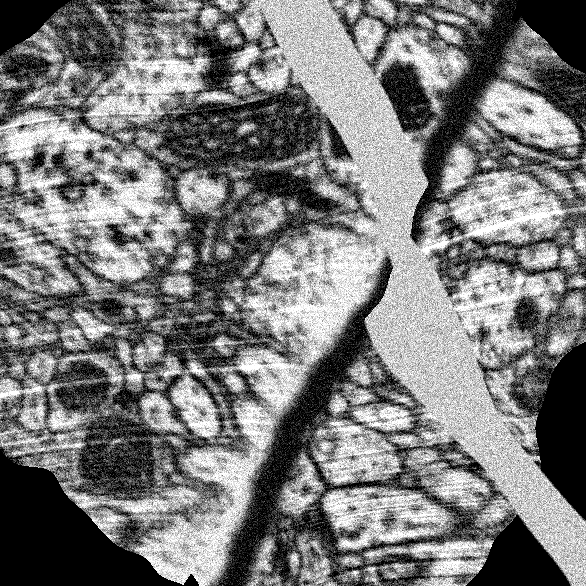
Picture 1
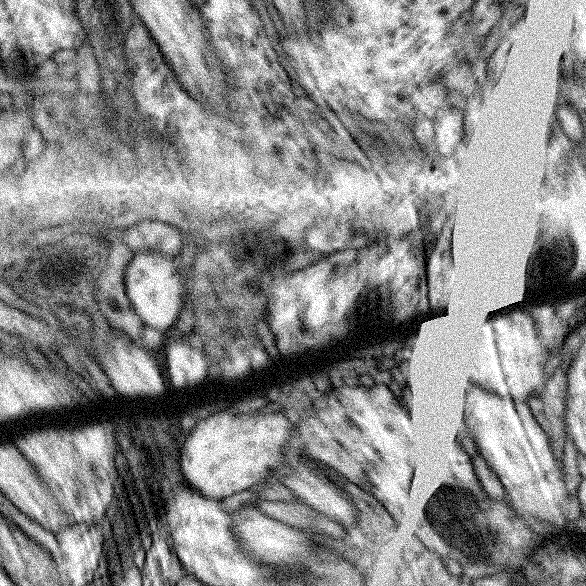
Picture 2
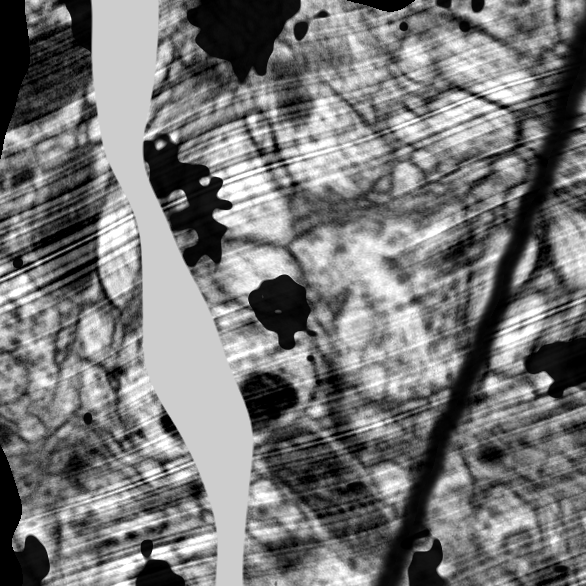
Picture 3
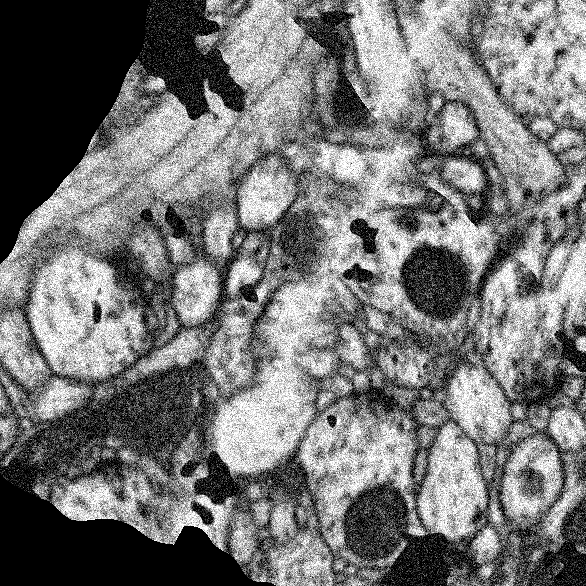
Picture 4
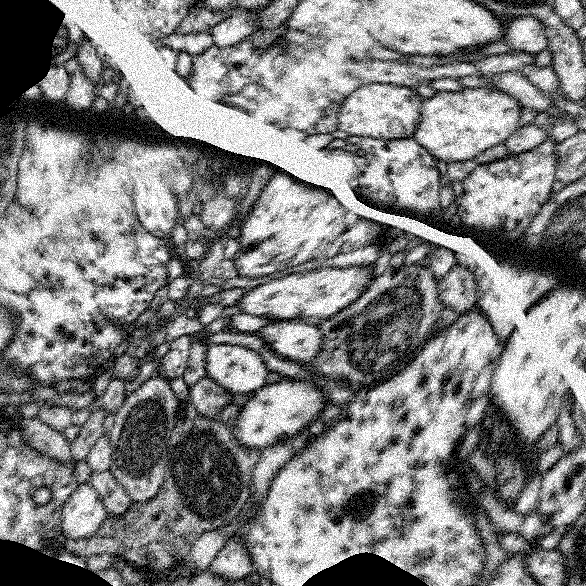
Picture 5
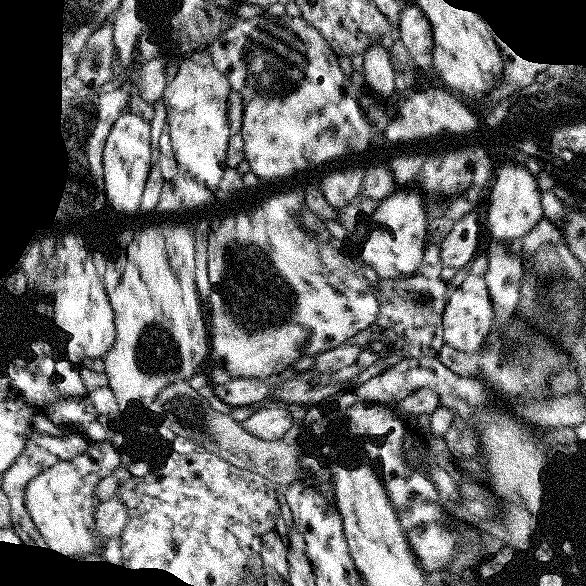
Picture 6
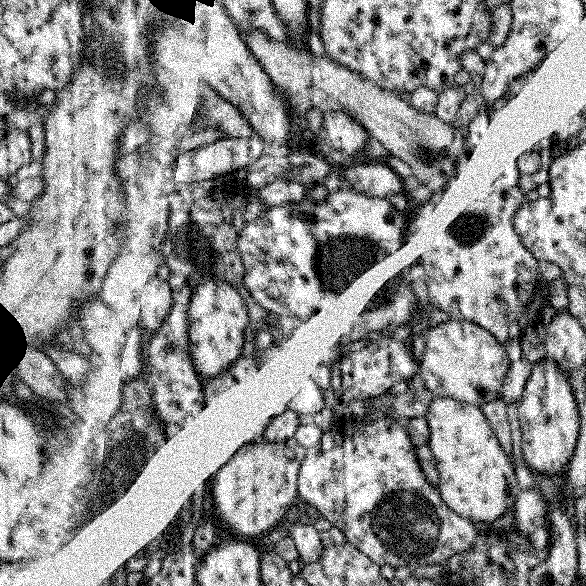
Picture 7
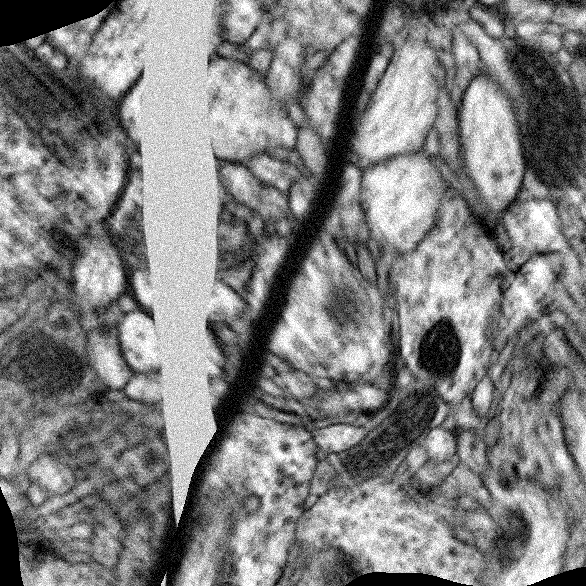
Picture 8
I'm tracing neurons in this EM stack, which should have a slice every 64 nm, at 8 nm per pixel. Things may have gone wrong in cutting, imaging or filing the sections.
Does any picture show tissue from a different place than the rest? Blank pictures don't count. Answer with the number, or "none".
none

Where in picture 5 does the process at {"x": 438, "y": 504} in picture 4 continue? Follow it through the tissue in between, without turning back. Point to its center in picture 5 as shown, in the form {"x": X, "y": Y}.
{"x": 457, "y": 125}

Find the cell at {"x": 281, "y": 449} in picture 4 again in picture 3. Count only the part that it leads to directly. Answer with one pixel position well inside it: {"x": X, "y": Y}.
{"x": 469, "y": 126}

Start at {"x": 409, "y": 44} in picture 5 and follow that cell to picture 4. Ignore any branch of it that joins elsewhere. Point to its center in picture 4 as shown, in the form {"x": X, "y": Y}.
{"x": 534, "y": 475}

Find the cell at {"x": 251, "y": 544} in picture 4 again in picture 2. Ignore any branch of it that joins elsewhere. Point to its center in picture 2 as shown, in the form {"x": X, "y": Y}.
{"x": 270, "y": 541}

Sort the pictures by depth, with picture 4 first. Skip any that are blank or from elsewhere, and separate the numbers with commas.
4, 7, 6, 2, 8, 3, 1, 5

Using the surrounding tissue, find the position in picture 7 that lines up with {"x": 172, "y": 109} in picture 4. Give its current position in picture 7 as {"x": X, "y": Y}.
{"x": 20, "y": 258}

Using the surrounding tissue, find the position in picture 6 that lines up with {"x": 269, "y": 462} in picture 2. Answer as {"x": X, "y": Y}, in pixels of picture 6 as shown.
{"x": 399, "y": 125}

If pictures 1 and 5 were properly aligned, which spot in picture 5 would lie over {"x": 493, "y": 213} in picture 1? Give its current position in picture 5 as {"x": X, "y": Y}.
{"x": 460, "y": 128}

